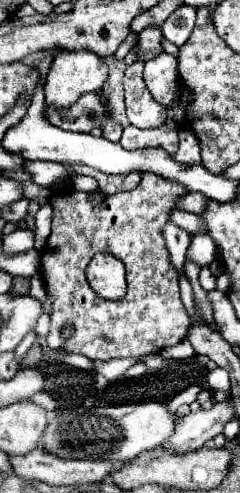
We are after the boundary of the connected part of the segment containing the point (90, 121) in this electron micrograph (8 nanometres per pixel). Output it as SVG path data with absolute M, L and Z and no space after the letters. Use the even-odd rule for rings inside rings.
M87 93L81 95L81 99L77 99L67 109L55 109L43 105L43 115L49 123L53 123L59 129L89 133L93 127L99 127L103 123L105 109L99 101L99 93Z

